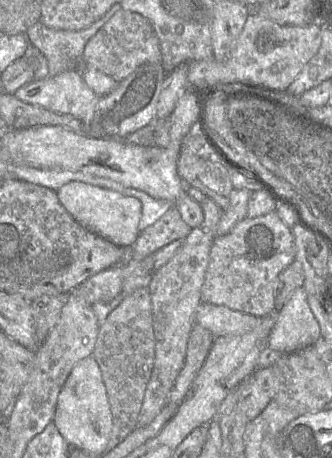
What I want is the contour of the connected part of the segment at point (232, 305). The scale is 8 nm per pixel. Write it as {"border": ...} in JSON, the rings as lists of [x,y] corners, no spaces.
{"border":[[[276,212],[256,218],[245,217],[228,234],[215,238],[209,253],[209,263],[202,286],[202,301],[256,317],[268,316],[275,311],[275,293],[279,275],[294,260],[293,235]]]}

